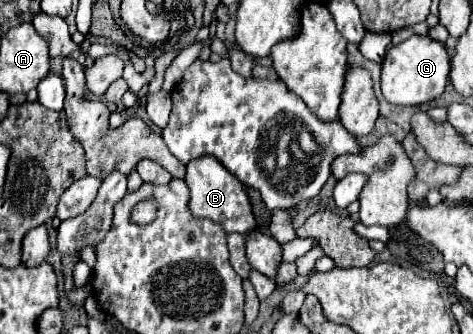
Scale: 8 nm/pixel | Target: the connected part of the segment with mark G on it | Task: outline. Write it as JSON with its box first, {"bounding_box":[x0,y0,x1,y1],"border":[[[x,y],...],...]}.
{"bounding_box":[381,35,451,105],"border":[[[413,35],[407,41],[389,49],[381,71],[381,93],[393,105],[421,105],[429,103],[445,91],[449,81],[451,57],[443,43],[431,39],[429,35]]]}

